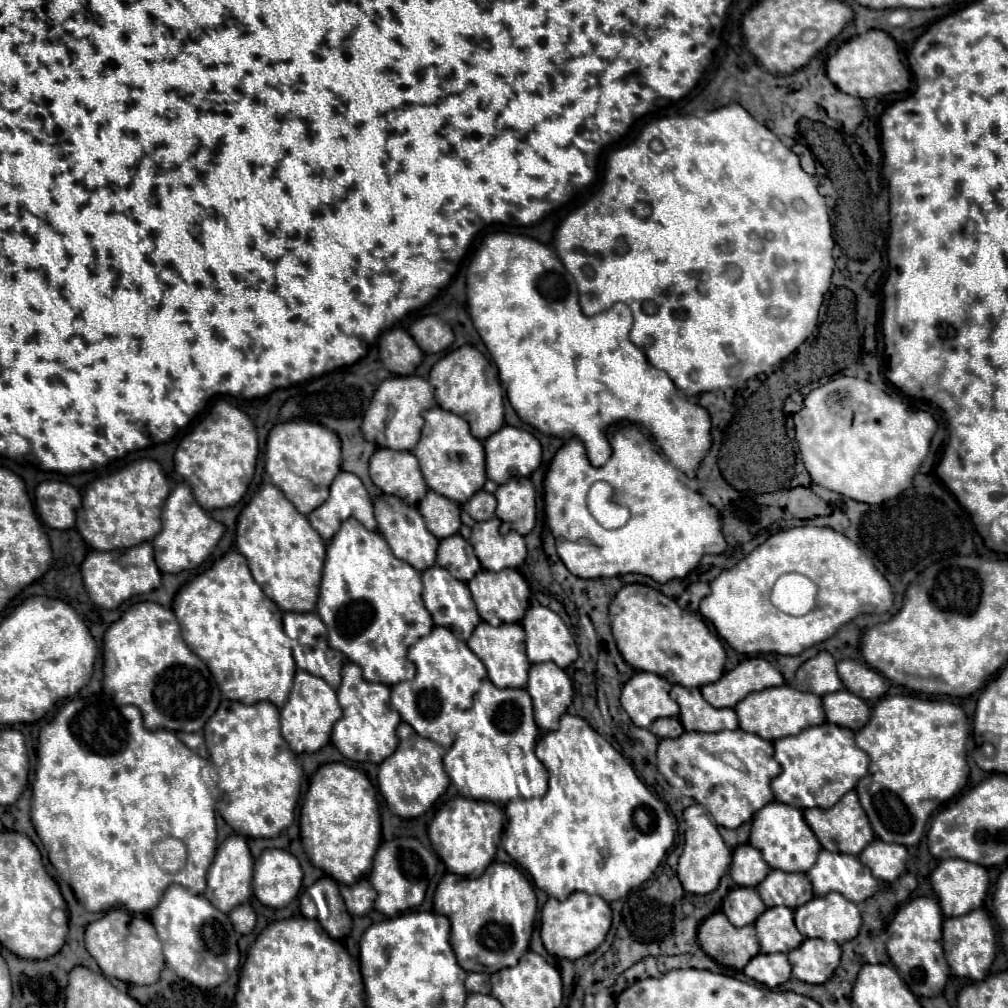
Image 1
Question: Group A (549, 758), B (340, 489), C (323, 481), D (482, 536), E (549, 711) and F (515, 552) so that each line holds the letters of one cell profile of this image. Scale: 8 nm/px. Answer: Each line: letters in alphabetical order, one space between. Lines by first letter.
A
B
C
D F
E

